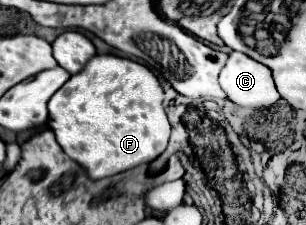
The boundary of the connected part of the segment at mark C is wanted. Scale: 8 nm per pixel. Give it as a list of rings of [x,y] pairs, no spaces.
[[[238,51],[230,53],[228,63],[220,73],[220,87],[238,107],[262,109],[272,107],[280,99],[272,71]]]

